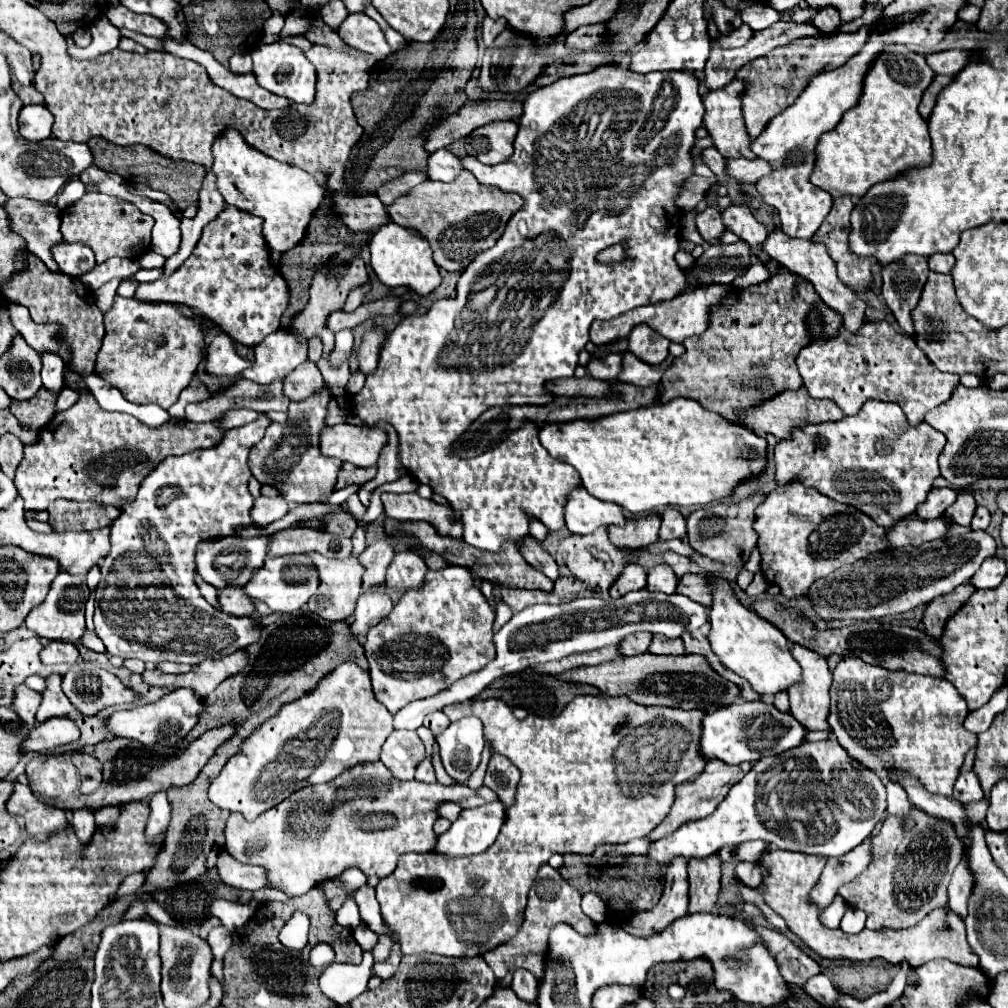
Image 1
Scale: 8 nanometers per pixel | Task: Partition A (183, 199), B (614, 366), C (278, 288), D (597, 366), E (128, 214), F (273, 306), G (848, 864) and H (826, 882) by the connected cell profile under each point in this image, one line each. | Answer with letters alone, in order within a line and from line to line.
A
B D
C F
E
G H

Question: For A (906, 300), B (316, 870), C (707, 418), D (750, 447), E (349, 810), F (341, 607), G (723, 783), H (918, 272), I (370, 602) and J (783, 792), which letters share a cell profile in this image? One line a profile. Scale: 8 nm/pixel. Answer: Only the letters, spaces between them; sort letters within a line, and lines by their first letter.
A H
B E
C D
F
G
I
J

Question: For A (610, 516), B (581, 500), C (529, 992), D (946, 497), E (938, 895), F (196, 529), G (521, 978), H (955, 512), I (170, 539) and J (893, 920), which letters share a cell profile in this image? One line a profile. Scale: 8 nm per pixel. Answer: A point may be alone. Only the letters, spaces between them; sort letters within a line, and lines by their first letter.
A B
C G
D
E J
F I
H

